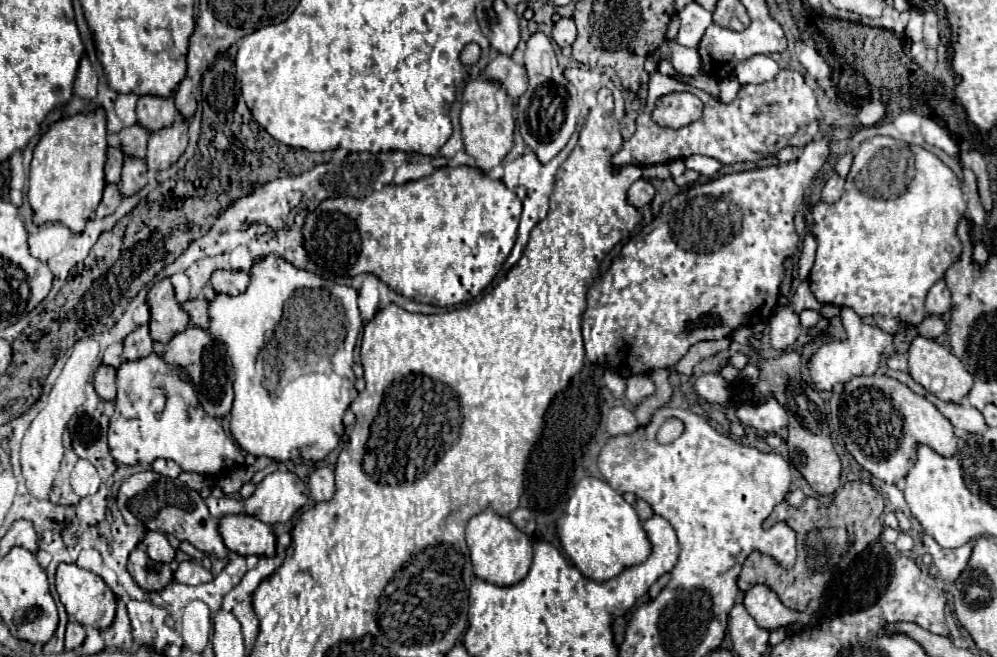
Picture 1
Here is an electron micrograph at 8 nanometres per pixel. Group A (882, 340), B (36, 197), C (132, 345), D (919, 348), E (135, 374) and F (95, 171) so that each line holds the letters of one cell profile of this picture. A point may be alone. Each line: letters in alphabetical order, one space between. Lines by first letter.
A
B F
C
D
E

